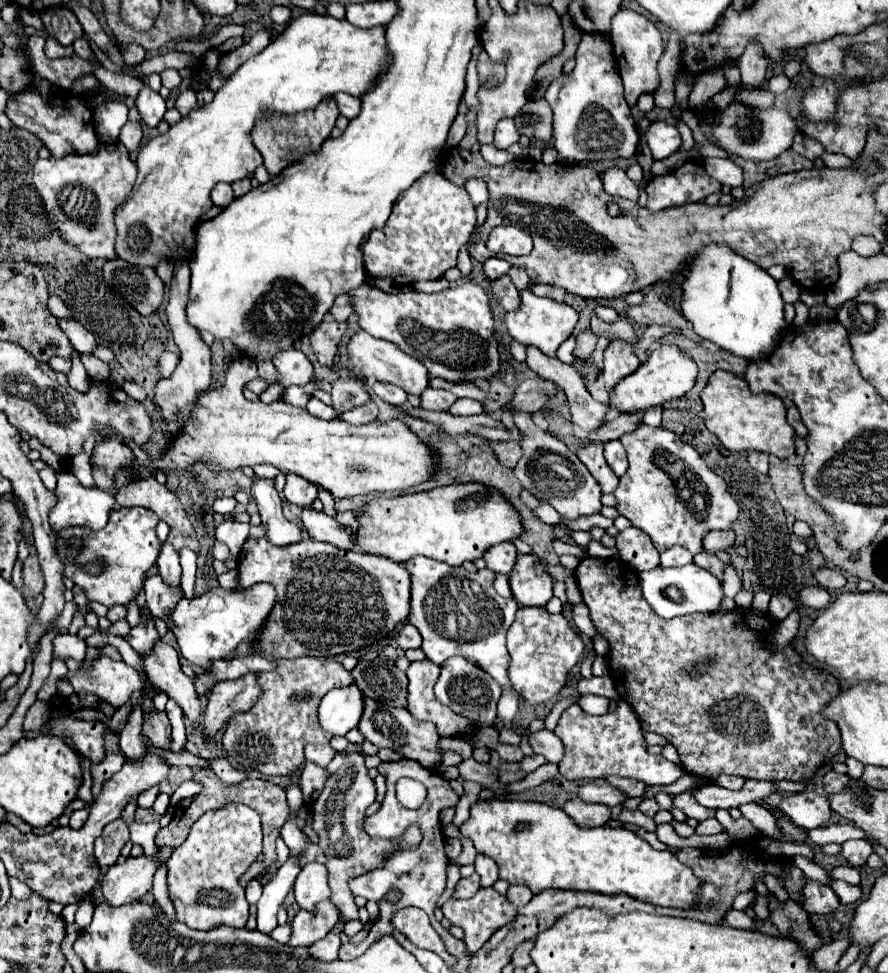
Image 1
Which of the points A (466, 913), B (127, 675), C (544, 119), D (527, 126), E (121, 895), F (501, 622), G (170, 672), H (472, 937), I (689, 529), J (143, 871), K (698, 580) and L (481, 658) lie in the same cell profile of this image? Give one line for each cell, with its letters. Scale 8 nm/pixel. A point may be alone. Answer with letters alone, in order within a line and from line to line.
A H
B
C D
E J
F L
G
I
K

